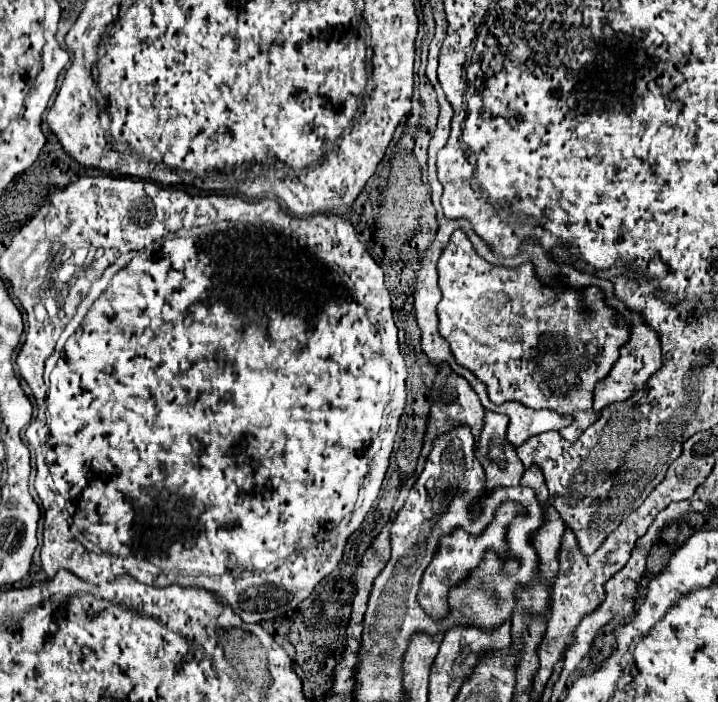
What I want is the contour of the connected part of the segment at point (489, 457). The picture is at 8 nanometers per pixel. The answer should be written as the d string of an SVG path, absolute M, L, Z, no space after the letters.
M484 408L484 428L480 432L476 458L488 474L488 488L518 486L524 464L516 456L516 446L506 438L508 416Z

